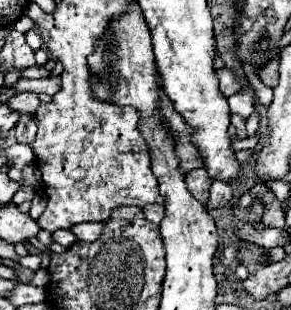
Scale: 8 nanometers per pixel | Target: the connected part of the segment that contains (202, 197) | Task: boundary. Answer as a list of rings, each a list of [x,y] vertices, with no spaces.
[[[193,169],[187,173],[185,181],[187,181],[187,189],[191,191],[191,195],[197,201],[201,201],[203,205],[207,205],[209,189],[211,189],[211,179],[207,177],[207,171],[205,169]]]

